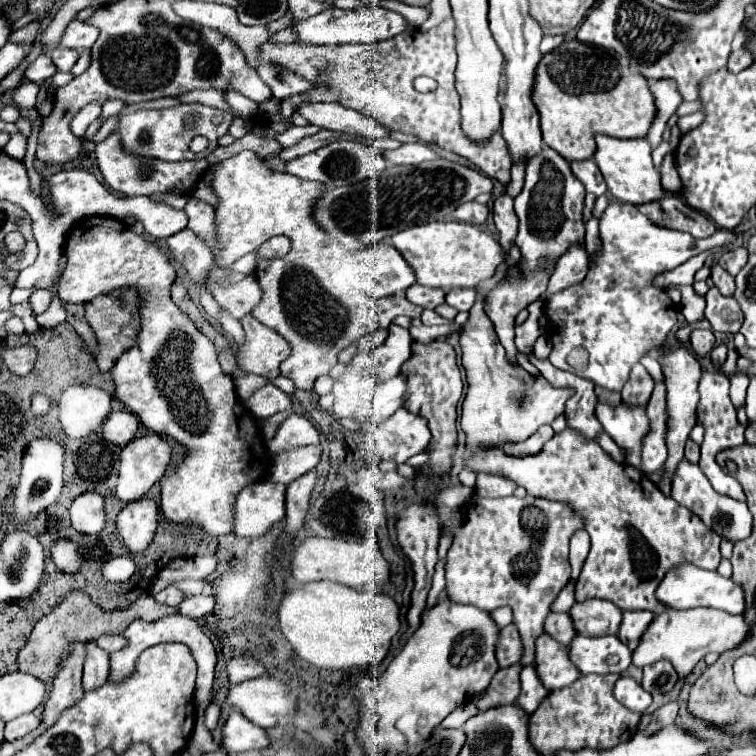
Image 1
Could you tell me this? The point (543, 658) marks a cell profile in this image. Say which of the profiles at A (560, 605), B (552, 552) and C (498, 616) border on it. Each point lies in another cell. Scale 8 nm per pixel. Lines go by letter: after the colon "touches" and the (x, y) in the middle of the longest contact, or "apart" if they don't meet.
A: apart
B: touches (534, 647)
C: apart

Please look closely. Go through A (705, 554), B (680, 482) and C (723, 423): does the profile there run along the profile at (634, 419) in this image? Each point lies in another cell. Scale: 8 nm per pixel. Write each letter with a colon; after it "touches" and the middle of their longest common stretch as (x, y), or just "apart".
A: touches (631, 465)
B: apart
C: apart

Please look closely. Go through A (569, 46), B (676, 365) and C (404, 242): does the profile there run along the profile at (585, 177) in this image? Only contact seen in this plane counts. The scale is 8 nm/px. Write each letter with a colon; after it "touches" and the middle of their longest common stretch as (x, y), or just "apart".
A: touches (579, 160)
B: apart
C: apart

